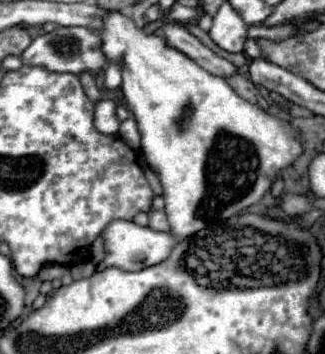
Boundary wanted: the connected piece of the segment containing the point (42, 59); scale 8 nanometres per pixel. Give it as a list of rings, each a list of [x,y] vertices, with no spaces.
[[[55,28],[53,32],[35,38],[31,46],[21,54],[21,60],[27,66],[39,66],[49,72],[77,74],[77,76],[89,72],[97,76],[105,66],[109,66],[109,60],[105,58],[101,44],[103,44],[101,36],[89,28]]]

